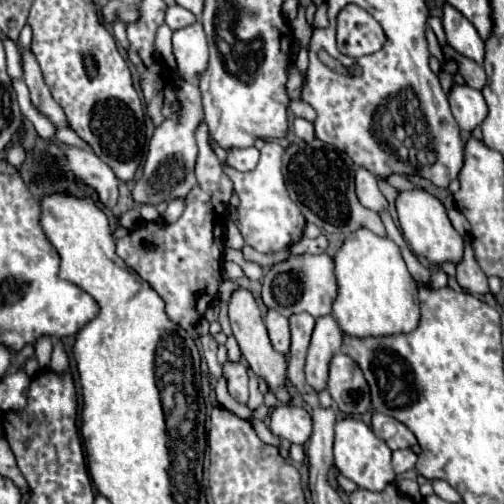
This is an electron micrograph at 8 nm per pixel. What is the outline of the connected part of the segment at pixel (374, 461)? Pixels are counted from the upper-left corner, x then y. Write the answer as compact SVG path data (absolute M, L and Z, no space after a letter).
M343 417L335 423L335 467L345 475L347 479L355 481L361 489L369 491L381 491L385 485L393 483L395 471L391 467L391 449L385 441L375 437L371 427L367 427L361 419L355 417Z

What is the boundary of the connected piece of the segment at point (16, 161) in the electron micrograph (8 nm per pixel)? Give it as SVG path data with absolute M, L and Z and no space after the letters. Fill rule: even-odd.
M15 141L15 145L9 149L9 153L7 153L5 161L7 161L11 167L21 169L23 159L25 159L25 151L23 151L23 147L21 147L21 141Z

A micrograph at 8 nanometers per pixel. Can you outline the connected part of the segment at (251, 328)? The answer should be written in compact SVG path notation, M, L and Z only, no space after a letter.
M239 287L239 289L233 291L231 301L229 301L229 321L231 321L233 337L237 339L237 343L241 347L243 359L249 363L249 367L253 369L253 373L259 375L259 377L263 377L267 381L267 385L273 389L273 393L275 393L275 397L279 401L289 401L291 399L291 393L285 387L285 371L287 371L285 357L281 353L275 353L275 349L271 347L271 341L267 337L265 323L261 319L259 307L257 307L251 291L247 291L243 287Z

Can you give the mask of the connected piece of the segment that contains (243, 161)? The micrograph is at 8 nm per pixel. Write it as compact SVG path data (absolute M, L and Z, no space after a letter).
M247 147L247 149L229 149L227 151L227 163L233 167L233 169L239 169L239 171L251 171L255 169L259 161L259 149L257 147Z

